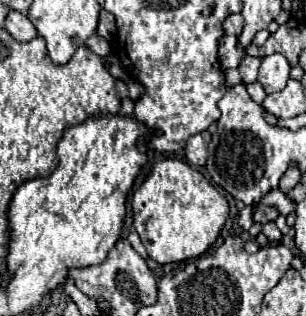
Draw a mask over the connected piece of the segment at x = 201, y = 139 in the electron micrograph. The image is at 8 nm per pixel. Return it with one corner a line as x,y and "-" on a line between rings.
197,133
187,141
185,157
191,165
195,165
195,167
205,165
205,161
207,161
207,143
209,143
209,133

